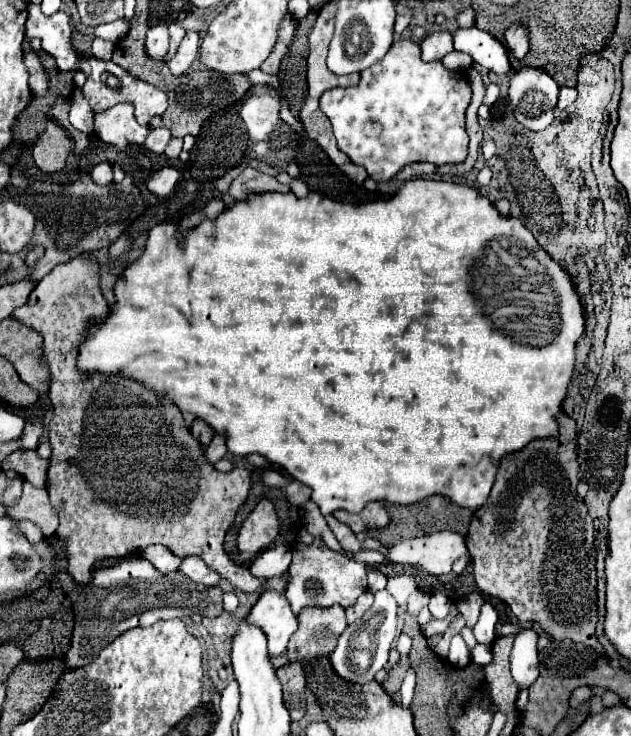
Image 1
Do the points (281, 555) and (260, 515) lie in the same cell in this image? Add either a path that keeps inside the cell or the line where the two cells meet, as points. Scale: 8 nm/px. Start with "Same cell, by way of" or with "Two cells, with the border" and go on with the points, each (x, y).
Two cells, with the border (247, 566), (250, 565), (250, 563), (252, 563), (252, 561), (260, 553), (263, 553), (265, 550), (268, 550), (277, 541)

